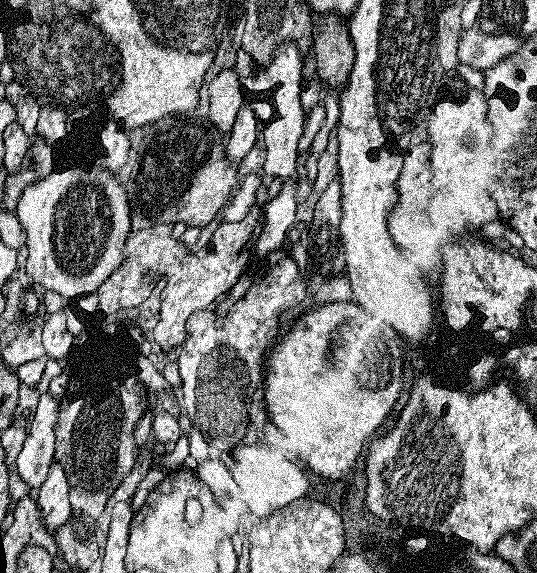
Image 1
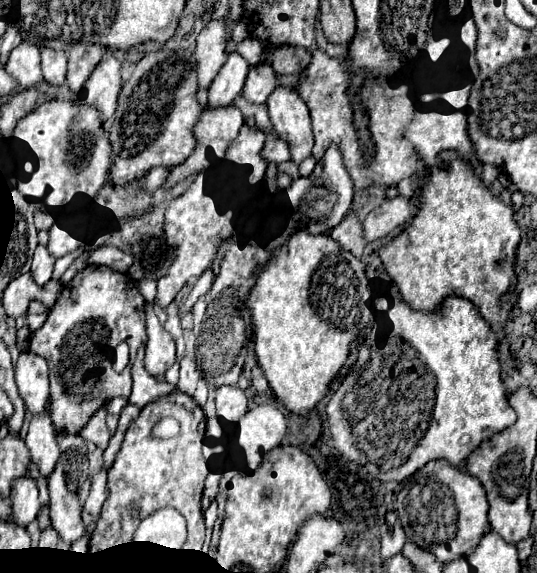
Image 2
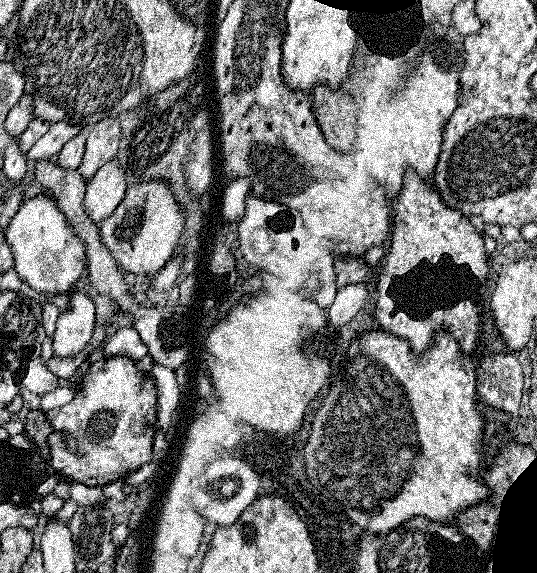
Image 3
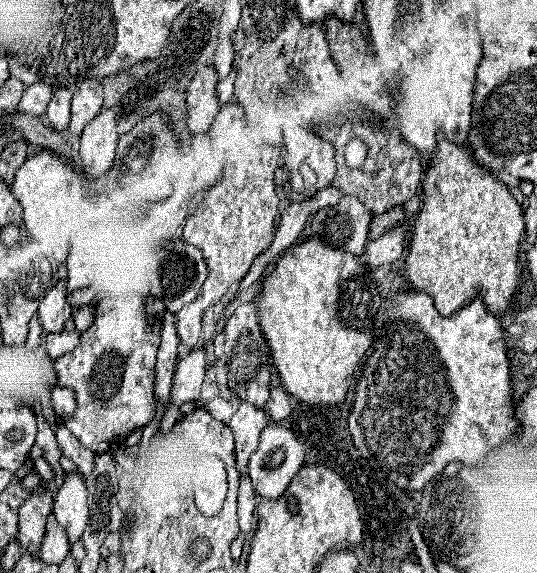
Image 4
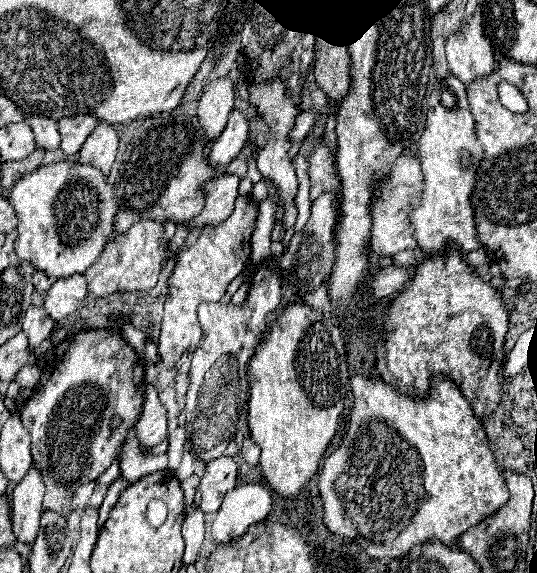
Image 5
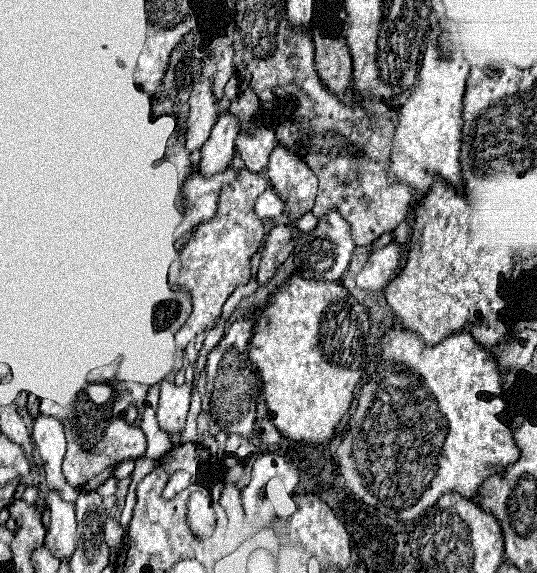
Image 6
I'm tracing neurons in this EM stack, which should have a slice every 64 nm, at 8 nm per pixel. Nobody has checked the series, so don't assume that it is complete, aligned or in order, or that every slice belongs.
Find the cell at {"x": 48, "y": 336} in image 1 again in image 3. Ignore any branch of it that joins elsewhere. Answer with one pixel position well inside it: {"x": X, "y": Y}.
{"x": 38, "y": 379}

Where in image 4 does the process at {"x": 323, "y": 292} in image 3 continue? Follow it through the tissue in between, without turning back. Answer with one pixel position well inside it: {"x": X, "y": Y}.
{"x": 347, "y": 227}

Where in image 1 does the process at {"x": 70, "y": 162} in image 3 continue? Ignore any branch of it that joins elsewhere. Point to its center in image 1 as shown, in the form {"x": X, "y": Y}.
{"x": 52, "y": 124}

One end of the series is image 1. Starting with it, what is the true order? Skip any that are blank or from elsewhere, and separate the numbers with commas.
1, 5, 2, 6, 4, 3

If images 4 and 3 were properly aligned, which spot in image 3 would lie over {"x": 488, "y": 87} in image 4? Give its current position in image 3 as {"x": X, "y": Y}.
{"x": 466, "y": 135}

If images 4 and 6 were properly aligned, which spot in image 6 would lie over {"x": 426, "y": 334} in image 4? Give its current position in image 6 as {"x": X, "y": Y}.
{"x": 413, "y": 360}

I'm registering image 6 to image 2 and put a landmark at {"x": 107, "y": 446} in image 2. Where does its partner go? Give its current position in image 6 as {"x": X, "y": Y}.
{"x": 122, "y": 504}

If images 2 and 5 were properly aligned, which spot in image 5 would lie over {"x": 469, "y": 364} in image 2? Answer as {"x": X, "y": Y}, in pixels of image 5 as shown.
{"x": 451, "y": 434}

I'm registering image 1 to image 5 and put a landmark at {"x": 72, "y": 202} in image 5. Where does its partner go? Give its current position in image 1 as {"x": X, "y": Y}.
{"x": 76, "y": 220}

